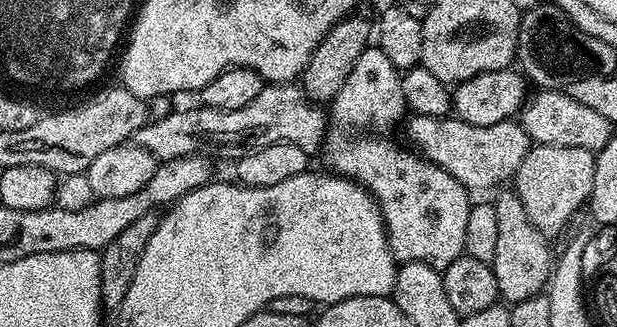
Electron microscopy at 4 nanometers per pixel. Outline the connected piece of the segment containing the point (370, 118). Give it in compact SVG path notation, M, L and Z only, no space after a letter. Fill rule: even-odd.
M376 47L366 48L356 60L355 67L349 72L344 87L340 88L340 93L329 102L329 131L326 135L324 157L330 160L329 168L339 177L347 177L357 185L364 186L377 201L382 220L386 223L386 238L390 250L394 252L395 262L415 261L441 271L448 267L448 263L452 263L452 259L463 256L466 248L464 231L468 227L468 211L472 198L459 181L452 179L448 171L436 167L436 163L426 160L414 151L402 153L401 147L396 142L370 133L373 129L392 128L398 120L401 122L407 113L408 106L404 99L404 87L399 69L389 61L384 51Z

